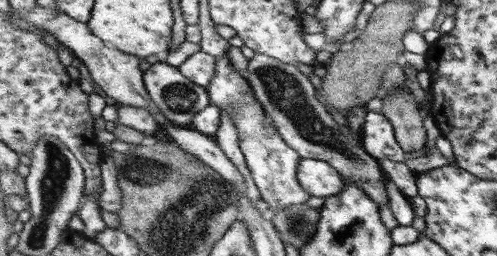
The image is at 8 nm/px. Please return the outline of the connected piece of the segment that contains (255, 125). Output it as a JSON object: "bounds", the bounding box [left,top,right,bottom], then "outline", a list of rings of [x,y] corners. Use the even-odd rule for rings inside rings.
{"bounds":[206,58,312,213],"outline":[[[230,58],[217,59],[216,75],[206,88],[211,103],[220,107],[226,115],[232,116],[236,122],[248,169],[252,173],[255,186],[258,187],[257,194],[269,205],[270,213],[306,203],[312,194],[304,190],[298,178],[300,159],[303,158],[284,141],[274,123],[268,120],[268,115],[257,101],[251,84],[242,72],[233,67]]]}

